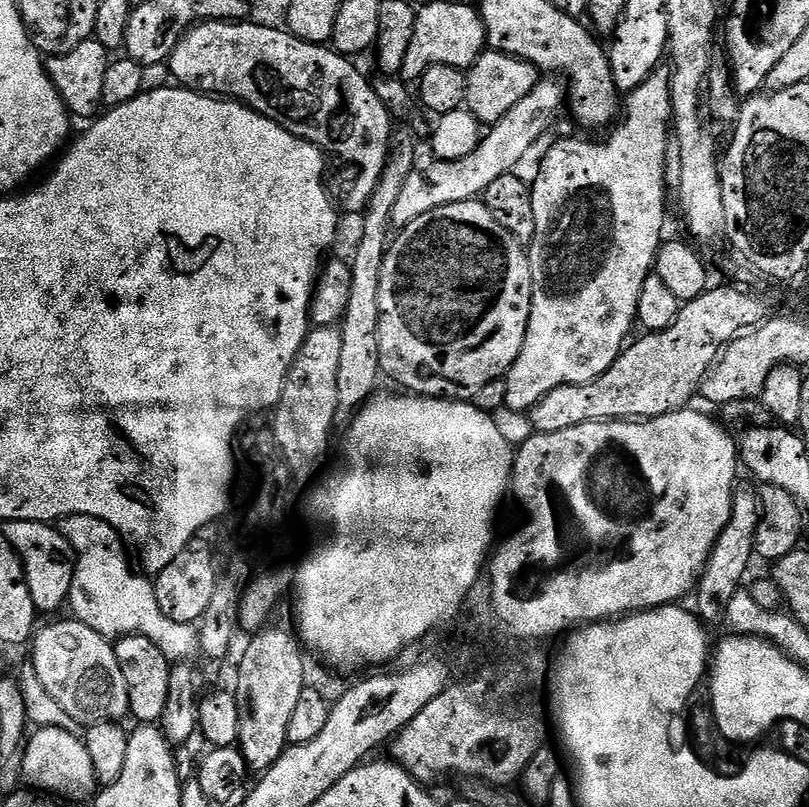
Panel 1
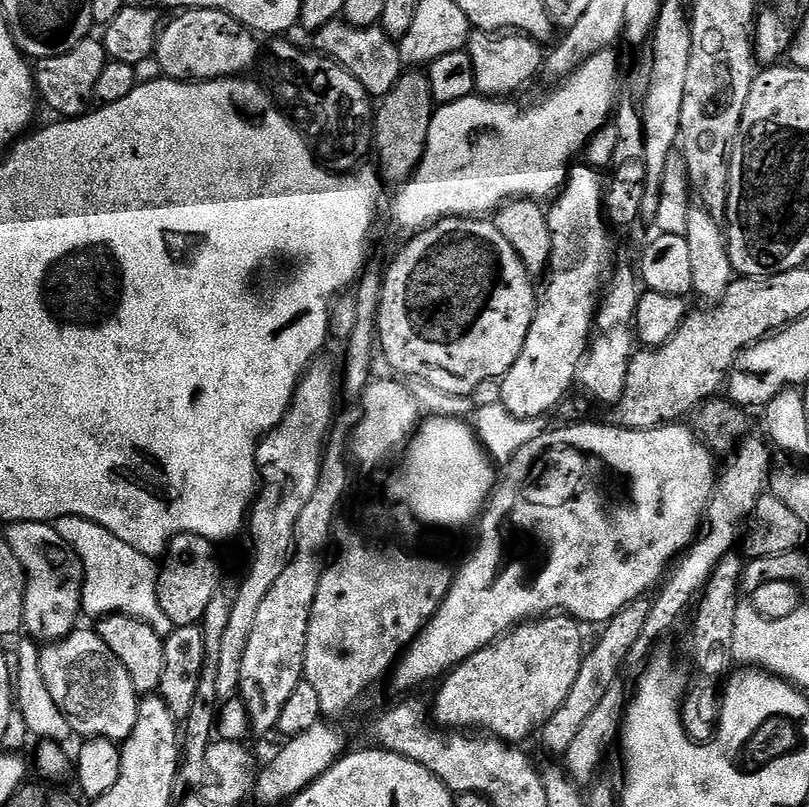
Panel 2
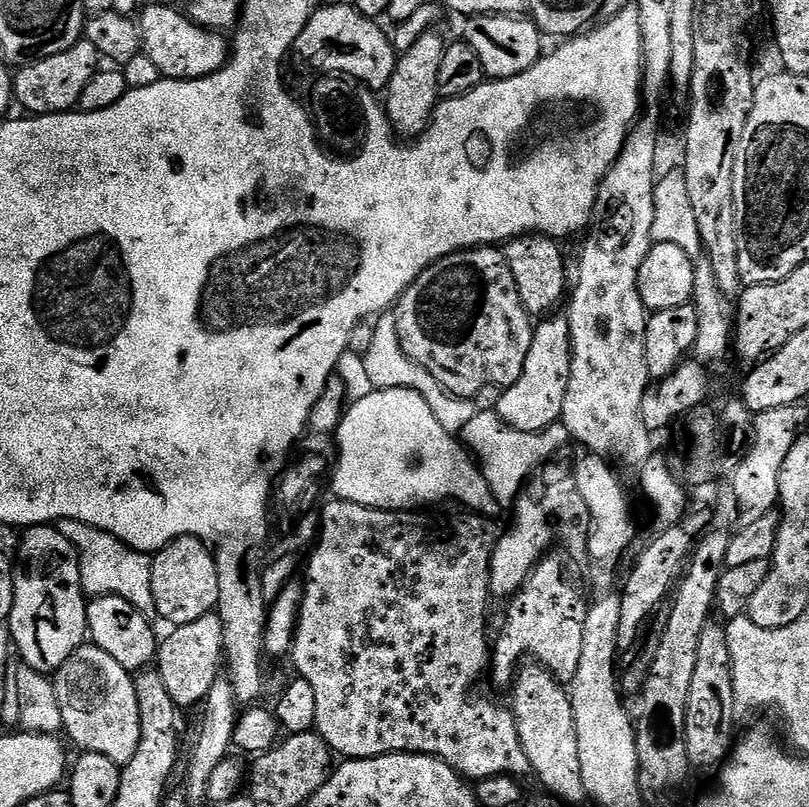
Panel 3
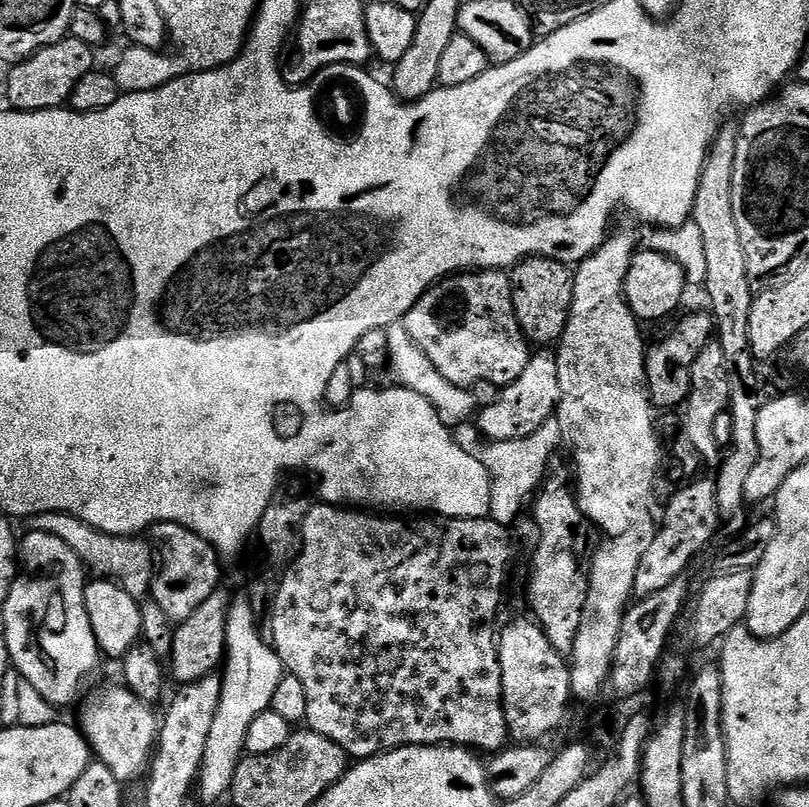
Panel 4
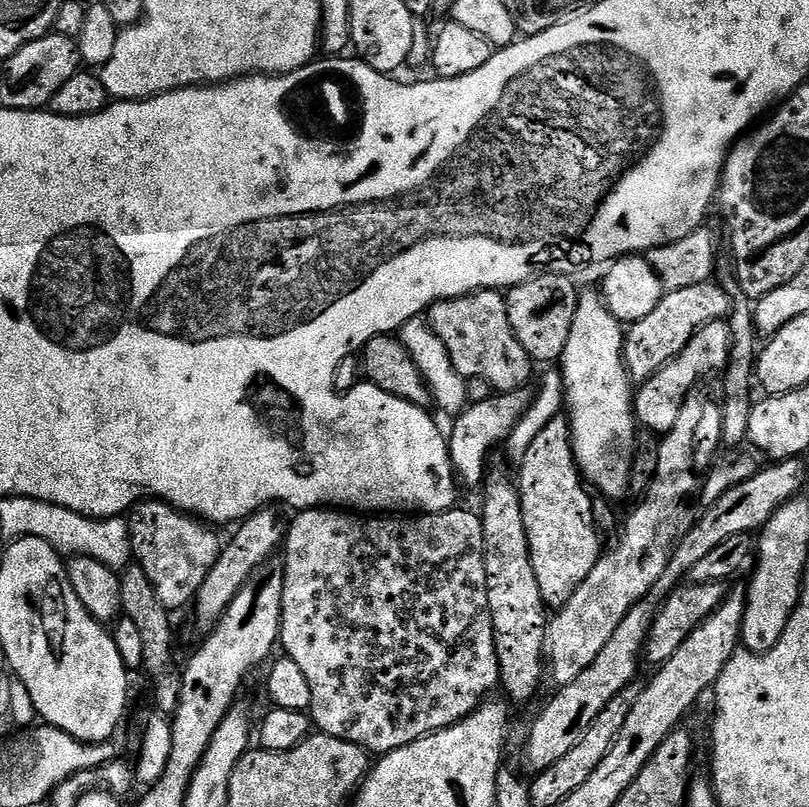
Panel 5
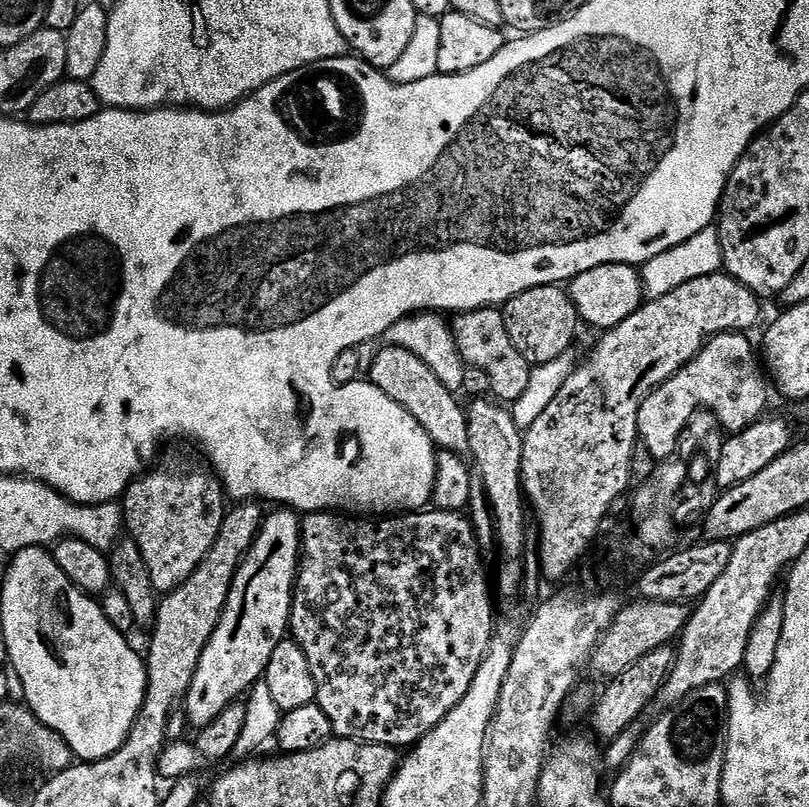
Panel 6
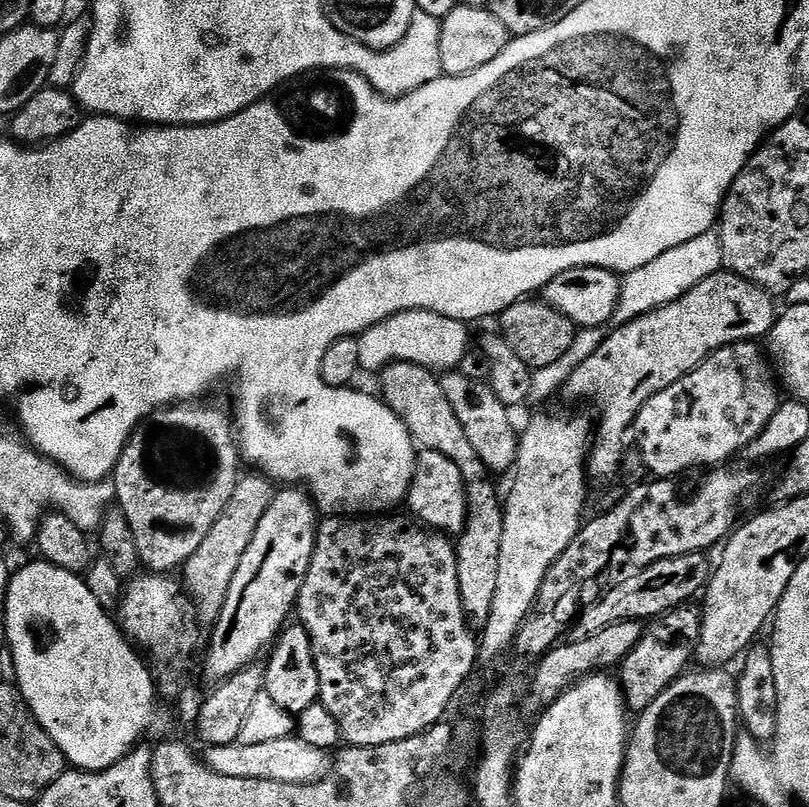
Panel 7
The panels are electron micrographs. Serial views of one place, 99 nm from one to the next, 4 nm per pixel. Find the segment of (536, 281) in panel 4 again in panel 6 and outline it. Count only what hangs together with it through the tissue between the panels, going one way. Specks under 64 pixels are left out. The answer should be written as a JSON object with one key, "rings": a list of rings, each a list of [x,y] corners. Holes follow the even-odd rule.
{"rings":[[[561,285],[534,286],[510,298],[502,311],[506,334],[510,334],[510,342],[514,342],[518,354],[522,354],[528,364],[554,362],[554,358],[562,358],[562,354],[573,351],[576,327],[581,327],[582,321],[574,302]]]}

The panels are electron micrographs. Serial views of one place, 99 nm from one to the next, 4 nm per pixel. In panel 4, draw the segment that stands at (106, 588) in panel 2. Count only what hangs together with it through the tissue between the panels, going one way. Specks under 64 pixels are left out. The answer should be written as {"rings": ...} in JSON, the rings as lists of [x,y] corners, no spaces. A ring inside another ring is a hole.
{"rings":[[[47,512],[41,516],[31,517],[30,524],[37,532],[54,534],[54,538],[62,538],[62,542],[66,542],[66,546],[74,550],[74,554],[89,573],[96,572],[92,574],[113,580],[131,596],[144,598],[149,595],[154,575],[154,552],[145,541],[145,545],[140,541],[143,539],[97,532],[90,525],[75,520],[72,516],[64,516],[61,512]]]}

